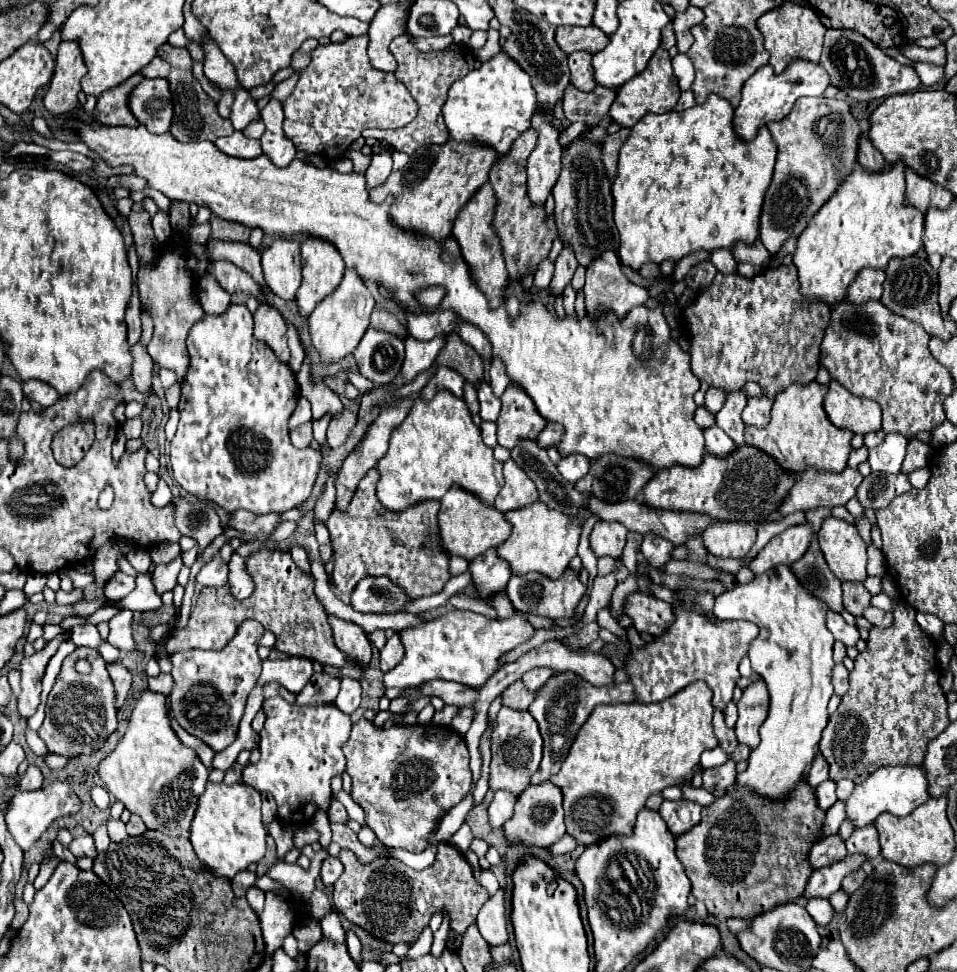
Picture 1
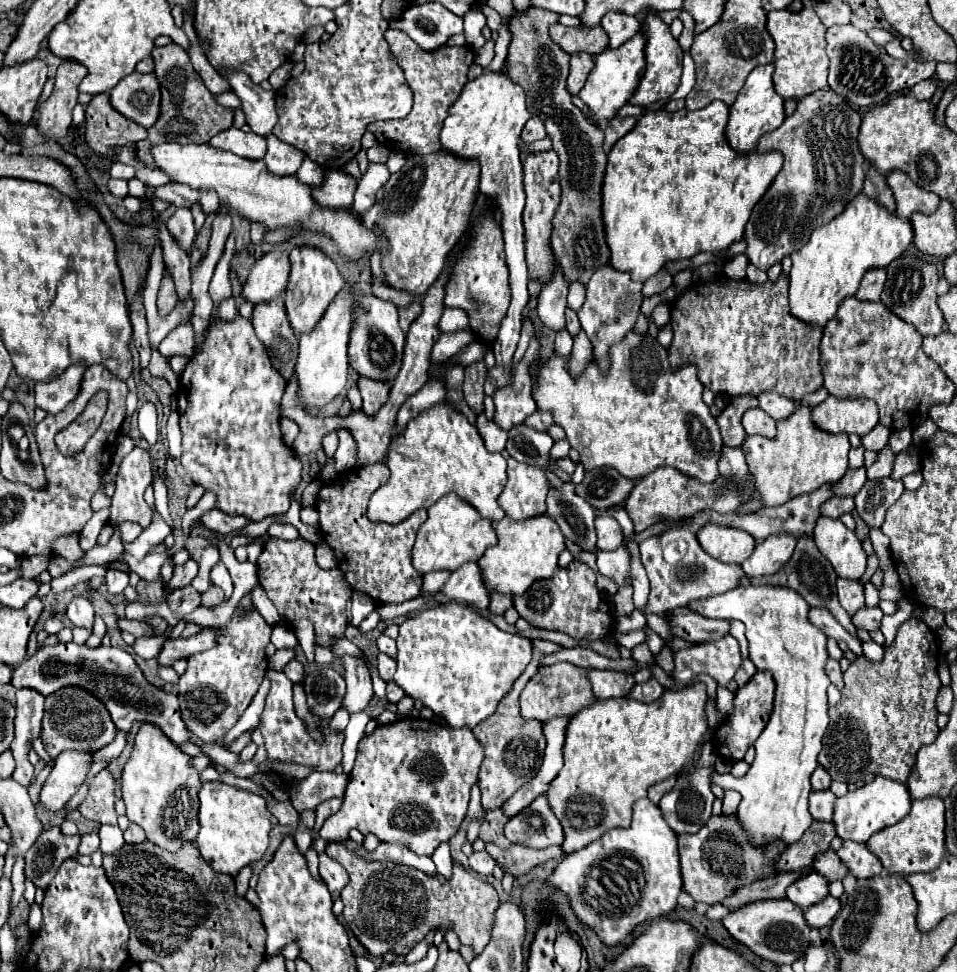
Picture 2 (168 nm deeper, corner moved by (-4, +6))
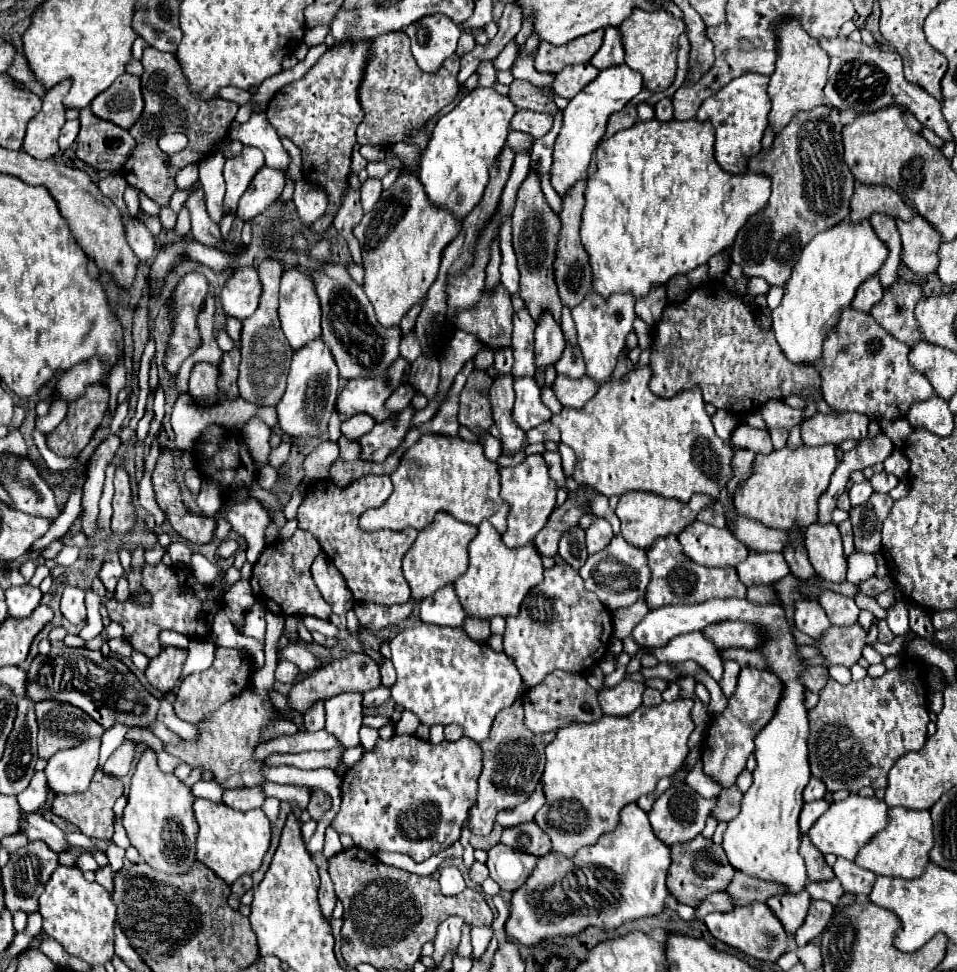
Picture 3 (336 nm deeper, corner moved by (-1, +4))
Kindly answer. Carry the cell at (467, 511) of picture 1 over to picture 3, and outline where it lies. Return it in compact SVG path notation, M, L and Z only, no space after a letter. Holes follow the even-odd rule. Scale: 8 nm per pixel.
M439 511L439 515L435 515L431 527L419 531L415 543L403 557L403 575L411 587L411 597L425 599L447 583L453 583L467 571L467 547L475 537L475 531L477 527L459 523L453 515L447 515L445 511Z

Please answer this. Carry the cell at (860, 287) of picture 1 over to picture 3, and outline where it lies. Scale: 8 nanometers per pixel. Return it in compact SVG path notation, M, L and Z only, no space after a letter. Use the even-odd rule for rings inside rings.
M875 275L875 277L867 279L867 283L859 285L859 291L855 293L851 307L857 311L863 311L863 313L869 313L871 307L881 301L881 297L883 297L883 287L879 283L879 277Z

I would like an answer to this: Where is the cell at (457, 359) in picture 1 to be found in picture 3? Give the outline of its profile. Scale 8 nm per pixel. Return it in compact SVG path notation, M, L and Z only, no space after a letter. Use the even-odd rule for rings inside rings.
M473 369L461 391L459 423L475 433L489 431L489 427L493 425L491 405L487 399L489 387L491 387L491 377L483 369Z

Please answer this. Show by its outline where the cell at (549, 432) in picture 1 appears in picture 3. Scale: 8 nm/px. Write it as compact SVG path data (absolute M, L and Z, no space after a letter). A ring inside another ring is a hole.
M533 377L515 379L515 397L513 419L523 431L529 431L551 419L551 411L543 405L541 389Z

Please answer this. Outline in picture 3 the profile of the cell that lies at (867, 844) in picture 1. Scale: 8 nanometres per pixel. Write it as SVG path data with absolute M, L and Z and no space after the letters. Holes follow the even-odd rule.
M837 857L835 865L833 865L835 877L841 881L843 889L855 895L869 895L871 887L875 885L877 875L873 871L867 871L863 867L859 867L855 861L849 859L841 859Z

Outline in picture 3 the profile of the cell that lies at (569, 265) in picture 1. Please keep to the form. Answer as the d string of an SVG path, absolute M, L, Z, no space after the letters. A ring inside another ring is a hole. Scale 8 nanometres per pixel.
M543 311L537 319L537 331L535 331L535 355L537 355L537 367L547 367L559 361L565 347L561 325L555 323L553 315Z

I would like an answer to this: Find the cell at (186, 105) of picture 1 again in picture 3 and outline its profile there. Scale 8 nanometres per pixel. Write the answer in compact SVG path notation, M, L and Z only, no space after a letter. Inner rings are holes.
M147 47L143 51L141 63L145 67L145 73L141 75L145 109L143 109L143 115L139 117L139 121L129 131L135 137L137 147L129 155L121 173L129 185L143 191L147 197L151 197L157 205L163 207L163 205L167 205L171 193L177 189L175 181L173 181L175 173L189 163L199 163L203 157L207 157L213 151L213 147L221 139L225 139L229 135L229 127L237 115L239 105L225 101L221 97L213 97L207 101L199 99L191 91L187 77L183 75L181 63L177 61L177 57L173 53L163 53L163 51L155 51L153 47ZM165 133L187 135L187 139L189 139L187 147L175 155L165 155L157 147L159 137Z

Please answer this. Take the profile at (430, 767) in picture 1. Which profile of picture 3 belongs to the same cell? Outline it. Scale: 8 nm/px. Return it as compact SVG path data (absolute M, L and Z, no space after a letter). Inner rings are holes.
M393 735L387 739L385 751L375 745L371 751L363 753L363 757L343 775L343 801L331 827L339 835L351 835L355 845L369 853L395 851L421 863L459 839L463 821L477 799L477 779L481 767L483 753L479 751L479 743L473 739L461 737L459 741L443 741L433 745L415 735Z

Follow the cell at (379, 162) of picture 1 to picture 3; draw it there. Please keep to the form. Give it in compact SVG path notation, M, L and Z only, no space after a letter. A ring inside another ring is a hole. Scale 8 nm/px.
M367 179L363 185L361 185L361 205L363 205L363 211L371 211L373 205L377 203L381 195L381 181L379 179Z

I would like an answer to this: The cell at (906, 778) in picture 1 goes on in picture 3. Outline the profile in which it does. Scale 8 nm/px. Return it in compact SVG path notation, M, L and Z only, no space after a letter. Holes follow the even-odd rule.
M849 795L845 801L831 803L831 807L817 819L817 823L809 829L811 843L825 855L833 853L837 857L855 859L859 849L869 843L879 831L883 831L889 823L889 807L885 799L879 797L861 797L861 795Z

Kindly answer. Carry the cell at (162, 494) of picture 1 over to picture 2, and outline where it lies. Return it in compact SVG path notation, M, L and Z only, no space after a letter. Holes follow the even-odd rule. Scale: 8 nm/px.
M154 511L152 517L152 525L148 529L144 529L144 533L132 541L132 543L124 543L124 551L128 551L130 555L134 555L136 559L144 559L146 553L156 547L158 543L162 543L168 535L172 535L172 529L164 523L164 519L160 517L158 511Z

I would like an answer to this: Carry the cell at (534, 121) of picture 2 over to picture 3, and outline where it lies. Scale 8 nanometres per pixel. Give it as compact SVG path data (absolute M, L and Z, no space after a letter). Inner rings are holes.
M519 109L511 121L511 129L531 133L535 139L547 135L551 131L551 127L553 127L551 115L543 115L543 113L535 113L535 111L523 111L523 109Z

